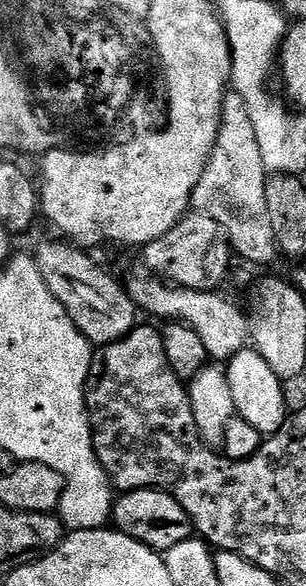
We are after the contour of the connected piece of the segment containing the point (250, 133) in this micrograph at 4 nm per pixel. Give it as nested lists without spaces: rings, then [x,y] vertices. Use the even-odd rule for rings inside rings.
[[[230,93],[222,100],[222,124],[208,165],[194,190],[192,207],[195,212],[212,217],[229,239],[235,256],[250,263],[270,263],[279,258],[278,242],[268,217],[266,180],[268,172],[261,160],[248,105],[243,97]]]

